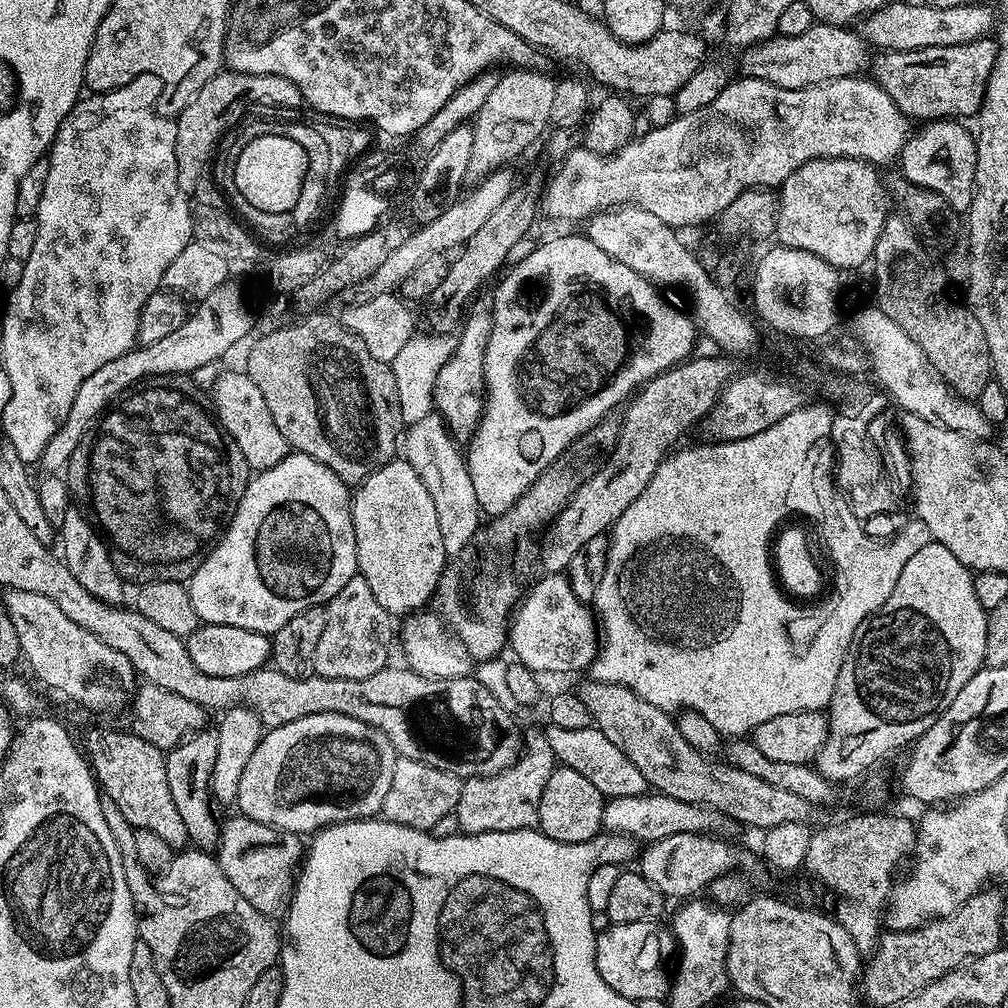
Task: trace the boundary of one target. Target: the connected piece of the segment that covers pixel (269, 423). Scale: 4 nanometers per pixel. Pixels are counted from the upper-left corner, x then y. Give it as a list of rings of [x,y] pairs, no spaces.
[[[221,371],[210,395],[214,400],[217,423],[241,450],[251,471],[270,469],[288,456],[290,451],[288,443],[275,425],[270,410],[267,409],[262,390],[258,389],[258,384],[245,371]]]

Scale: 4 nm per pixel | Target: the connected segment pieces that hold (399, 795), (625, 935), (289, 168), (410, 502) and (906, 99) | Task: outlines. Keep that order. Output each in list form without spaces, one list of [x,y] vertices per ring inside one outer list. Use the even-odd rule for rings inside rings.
[[[399,757],[394,766],[393,781],[390,782],[386,802],[381,808],[383,817],[399,824],[410,825],[414,829],[431,831],[442,818],[455,811],[461,796],[463,777],[426,766],[414,759]]]
[[[626,922],[625,924],[609,924],[606,930],[596,933],[596,965],[598,974],[602,974],[602,982],[610,986],[622,998],[643,1002],[643,1000],[663,1001],[670,991],[670,964],[668,959],[674,956],[674,937],[663,923]]]
[[[266,134],[245,143],[234,166],[234,186],[236,196],[244,204],[251,204],[254,209],[264,210],[266,214],[278,215],[292,212],[306,178],[308,159],[306,151],[293,138],[280,134]]]
[[[395,458],[370,474],[369,477],[366,477],[355,489],[352,496],[352,521],[354,522],[354,534],[356,535],[356,566],[359,575],[366,578],[366,583],[374,593],[374,598],[378,598],[382,610],[389,612],[393,618],[405,618],[413,613],[420,612],[426,605],[424,603],[427,600],[429,603],[436,595],[436,587],[440,581],[440,576],[444,573],[446,557],[442,546],[442,530],[438,530],[438,514],[434,510],[434,501],[430,499],[430,490],[426,490],[426,486],[422,486],[422,478],[418,478],[414,466],[410,466],[408,461],[403,458]]]
[[[995,39],[962,42],[958,46],[926,46],[922,50],[881,51],[871,61],[870,76],[890,94],[894,106],[914,122],[975,117],[979,113],[986,82],[996,61]]]

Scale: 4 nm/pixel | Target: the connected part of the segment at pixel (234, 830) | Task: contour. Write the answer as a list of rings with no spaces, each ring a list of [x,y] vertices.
[[[233,815],[233,820],[224,820],[220,840],[214,855],[222,866],[222,874],[230,878],[234,890],[269,918],[280,918],[288,911],[288,902],[294,891],[294,877],[302,864],[306,844],[297,833],[283,832],[274,826],[254,822],[249,816]]]

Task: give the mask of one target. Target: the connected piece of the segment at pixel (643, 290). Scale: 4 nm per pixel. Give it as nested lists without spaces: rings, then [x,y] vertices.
[[[587,235],[556,236],[545,244],[537,246],[533,252],[528,252],[504,277],[496,288],[496,293],[490,296],[490,311],[492,314],[492,333],[484,351],[484,409],[480,421],[466,444],[466,459],[470,470],[470,482],[474,482],[474,494],[478,494],[481,513],[489,517],[501,516],[551,464],[565,455],[564,452],[573,447],[585,432],[590,431],[595,424],[609,415],[611,408],[623,405],[641,386],[654,379],[658,373],[666,368],[673,368],[682,364],[693,355],[692,347],[696,344],[698,329],[695,320],[687,311],[679,312],[668,300],[663,300],[661,289],[652,284],[642,274],[634,274],[630,266],[622,266],[614,258],[610,258],[594,242],[588,240]]]

